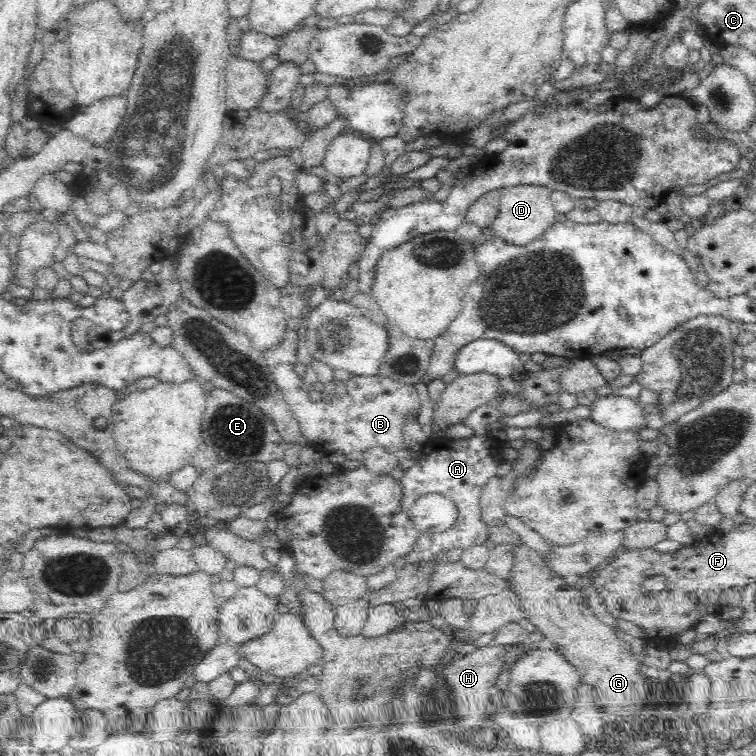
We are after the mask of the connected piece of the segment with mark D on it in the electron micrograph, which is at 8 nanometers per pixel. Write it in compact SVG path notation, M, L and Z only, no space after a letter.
M524 184L502 189L500 207L496 220L490 224L496 237L502 237L512 244L524 246L536 240L550 225L553 224L557 212L552 205L550 188Z

